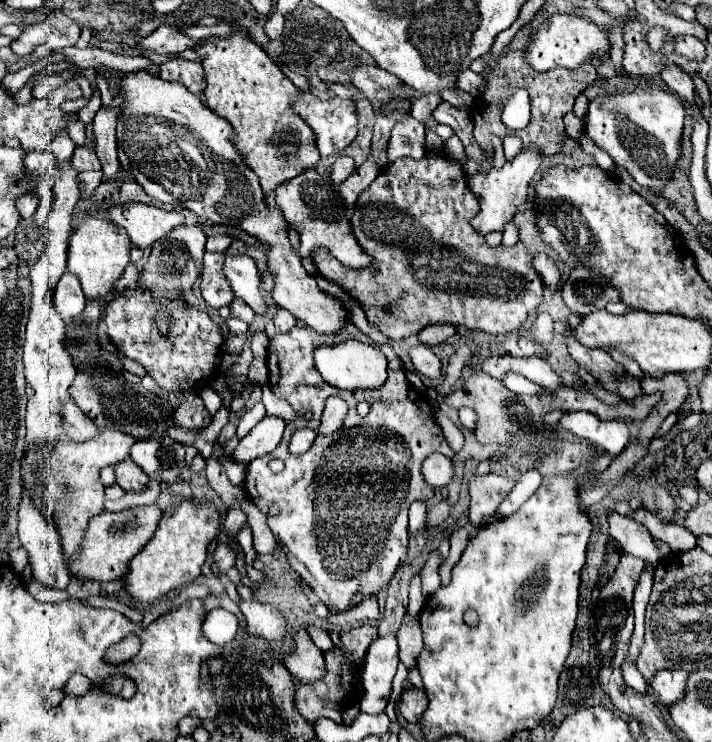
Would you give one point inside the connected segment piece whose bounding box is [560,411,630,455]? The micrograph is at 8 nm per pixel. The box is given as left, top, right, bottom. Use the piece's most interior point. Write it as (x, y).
(612, 436)

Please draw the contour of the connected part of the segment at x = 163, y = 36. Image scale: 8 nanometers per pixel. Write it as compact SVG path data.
M160 25L160 27L154 29L148 37L144 37L140 45L124 47L124 51L130 53L130 55L146 55L146 53L176 55L176 53L182 53L184 49L190 49L190 45L194 47L196 43L198 43L198 41L192 41L192 39L188 39L186 35L178 33L176 27Z

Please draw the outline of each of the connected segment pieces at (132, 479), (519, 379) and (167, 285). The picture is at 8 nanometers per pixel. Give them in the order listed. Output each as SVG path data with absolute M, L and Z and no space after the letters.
M126 457L120 463L116 463L114 469L116 469L116 477L118 477L116 483L122 489L128 489L128 491L140 491L140 489L144 489L146 483L148 483L148 479L150 479L130 457Z
M506 373L506 377L502 379L502 383L514 391L514 393L520 393L520 395L536 395L536 393L542 393L544 387L528 381L526 377L522 377L520 373Z
M190 223L190 225L182 225L180 229L172 229L172 233L168 233L168 237L162 237L160 241L156 241L156 245L152 245L152 253L148 257L146 267L142 269L142 277L140 277L138 285L150 289L160 301L180 299L182 291L190 289L202 271L204 243L206 243L206 235L198 223Z

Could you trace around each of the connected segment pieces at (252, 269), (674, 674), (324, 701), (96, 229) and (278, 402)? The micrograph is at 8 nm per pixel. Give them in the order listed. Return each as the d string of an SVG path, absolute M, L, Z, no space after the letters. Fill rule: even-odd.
M228 255L224 259L224 275L228 277L236 297L244 299L256 315L266 313L266 301L262 297L260 275L252 257L246 255Z
M658 671L648 683L648 693L656 695L662 705L670 707L674 701L682 699L686 677L686 671Z
M360 625L356 629L348 629L342 631L340 635L340 645L332 647L330 651L324 653L324 661L326 661L326 675L318 681L310 683L300 683L298 679L294 679L296 683L296 711L302 713L302 717L308 723L316 723L320 717L332 719L338 725L342 725L342 711L346 709L346 701L350 703L358 703L360 701L360 693L362 693L362 685L360 685L360 669L366 657L366 651L370 647L370 643L378 637L378 629L374 625Z
M88 215L74 227L68 243L68 271L80 277L82 289L88 299L106 299L114 281L124 273L128 263L130 239L124 231L118 231L112 221Z
M264 386L262 391L262 402L265 406L267 415L280 417L285 422L294 420L296 416L295 411L286 400L276 397L268 386Z

